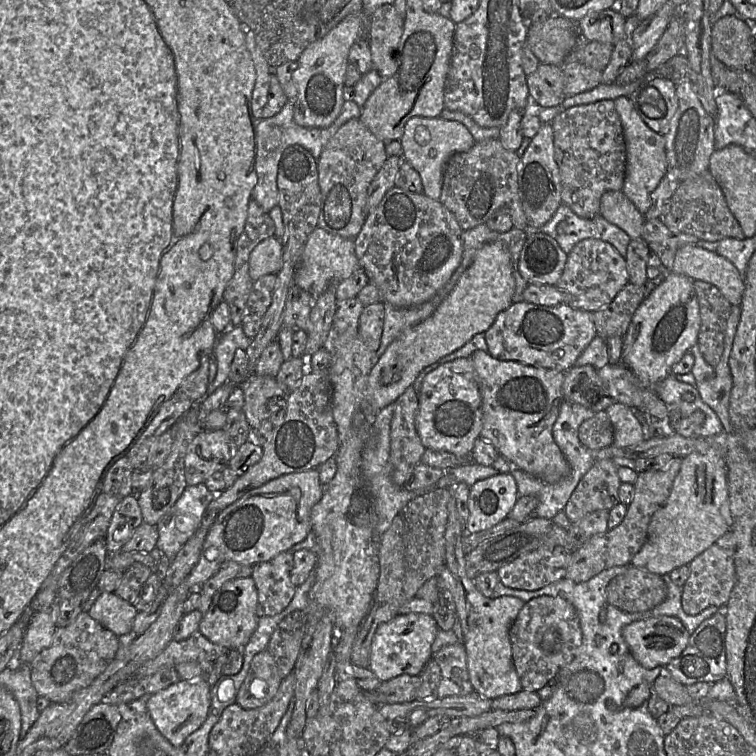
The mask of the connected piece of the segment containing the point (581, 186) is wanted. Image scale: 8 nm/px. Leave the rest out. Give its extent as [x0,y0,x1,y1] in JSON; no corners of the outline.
[551,100,626,219]

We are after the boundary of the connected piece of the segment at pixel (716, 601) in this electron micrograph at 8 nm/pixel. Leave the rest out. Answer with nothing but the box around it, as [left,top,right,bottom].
[682,543,736,615]

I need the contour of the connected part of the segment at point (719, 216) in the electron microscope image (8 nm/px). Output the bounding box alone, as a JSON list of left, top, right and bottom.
[658,170,746,240]

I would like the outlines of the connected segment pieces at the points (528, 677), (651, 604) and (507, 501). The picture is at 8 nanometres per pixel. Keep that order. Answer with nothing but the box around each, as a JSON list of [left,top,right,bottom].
[[510,596,582,692],[606,566,667,613],[465,472,518,532]]

